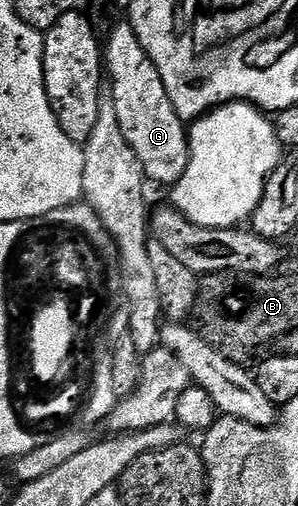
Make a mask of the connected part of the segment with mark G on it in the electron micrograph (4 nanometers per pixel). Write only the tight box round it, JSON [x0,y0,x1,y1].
[105,21,191,185]

